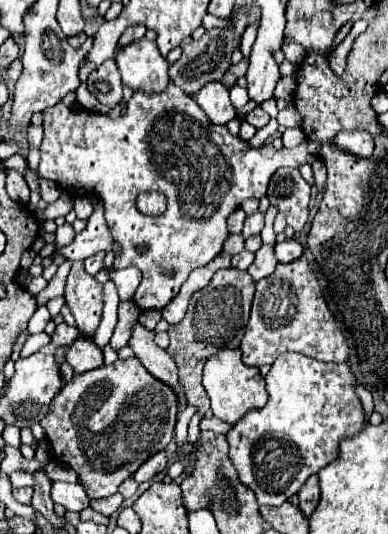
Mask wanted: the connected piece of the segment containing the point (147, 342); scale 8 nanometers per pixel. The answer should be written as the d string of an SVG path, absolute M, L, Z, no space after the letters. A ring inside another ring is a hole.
M136 323L134 329L132 329L132 337L130 337L128 345L134 349L134 353L140 359L140 363L154 377L162 379L164 383L170 383L170 387L174 387L174 391L178 391L178 411L182 411L186 405L184 405L184 395L182 395L182 391L178 387L176 363L164 349L160 349L154 343L154 331L150 331L144 325Z

